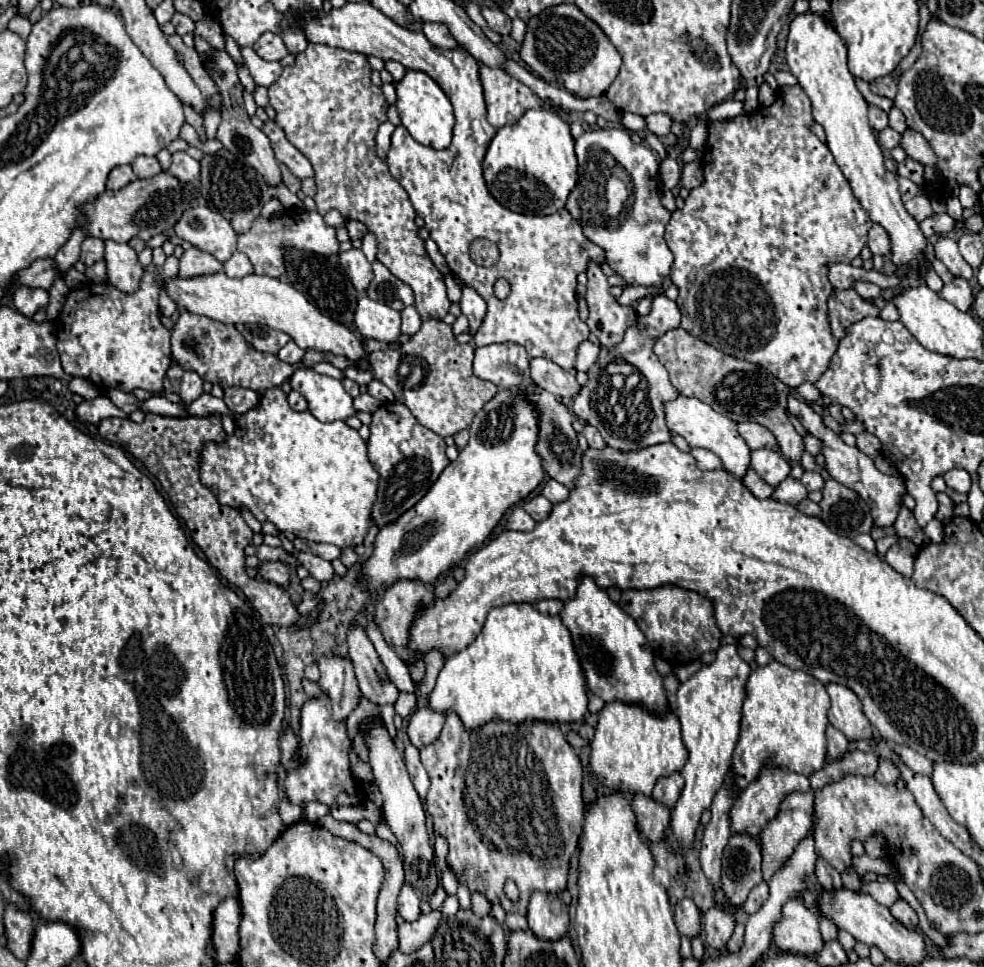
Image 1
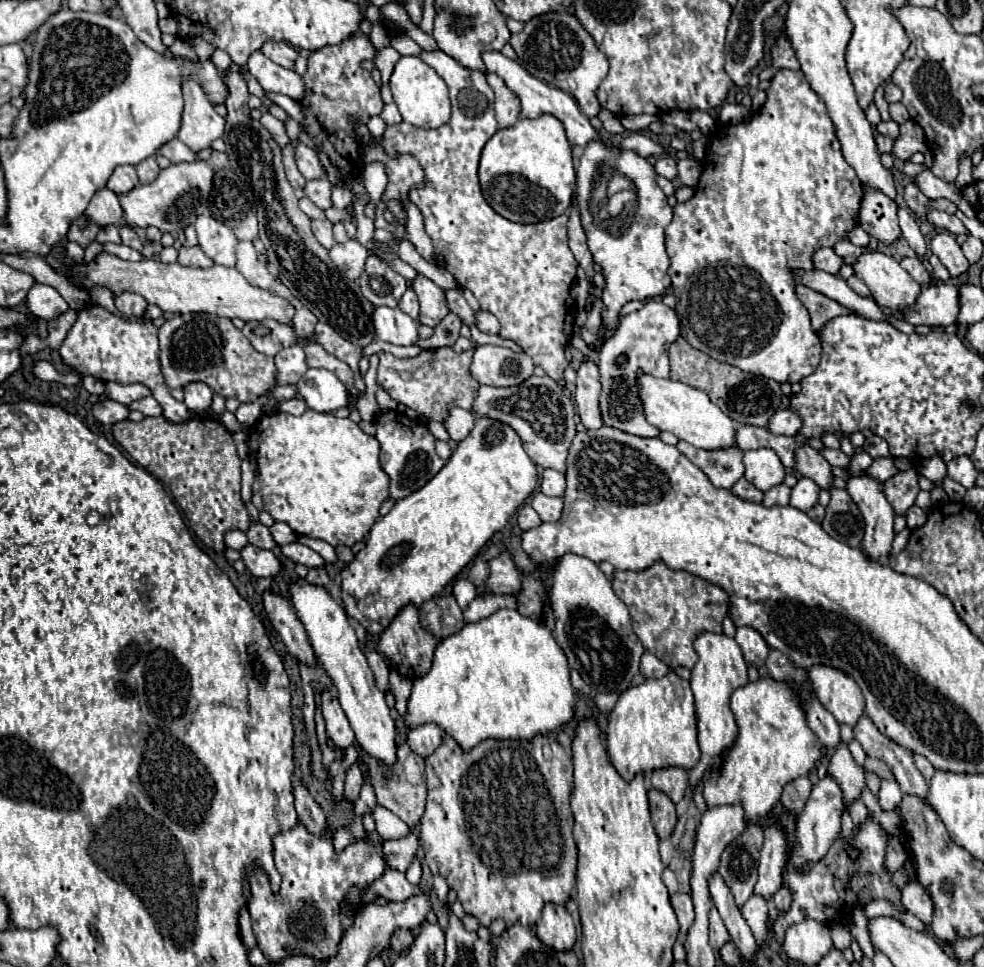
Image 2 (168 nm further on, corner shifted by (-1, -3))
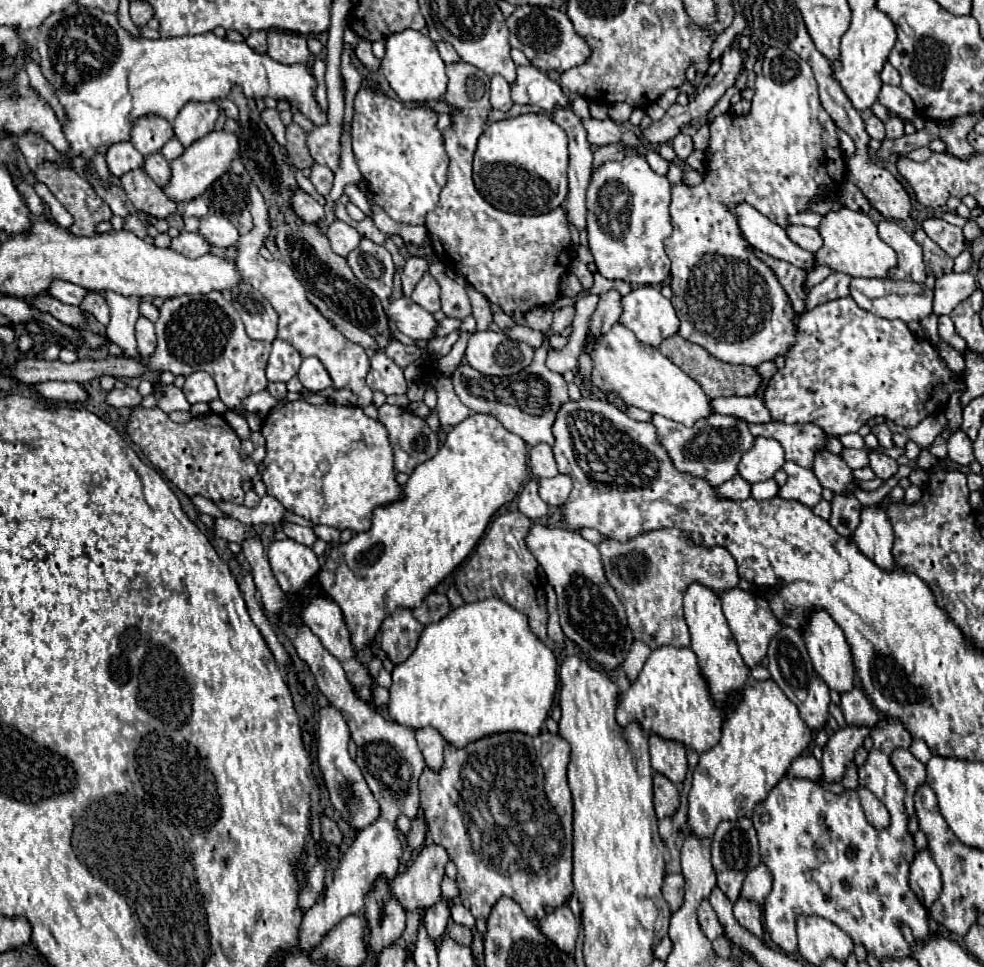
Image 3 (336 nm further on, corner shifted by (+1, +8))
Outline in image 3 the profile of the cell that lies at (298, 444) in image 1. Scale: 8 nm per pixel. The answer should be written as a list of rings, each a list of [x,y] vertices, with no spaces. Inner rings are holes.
[[[293,401],[265,417],[261,433],[267,439],[267,469],[263,473],[267,493],[279,499],[285,509],[301,515],[313,525],[327,525],[339,531],[351,529],[355,533],[369,531],[373,509],[403,497],[403,489],[395,479],[393,447],[387,429],[377,419],[367,417],[357,405],[309,405],[305,401]]]

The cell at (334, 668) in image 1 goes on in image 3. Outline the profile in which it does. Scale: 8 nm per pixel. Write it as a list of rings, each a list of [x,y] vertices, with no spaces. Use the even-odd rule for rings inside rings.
[[[323,707],[321,709],[321,717],[319,717],[319,753],[317,753],[317,763],[321,767],[323,779],[325,779],[325,787],[329,791],[329,799],[333,803],[333,807],[337,809],[337,813],[341,815],[341,819],[353,829],[353,831],[361,831],[367,825],[371,825],[377,819],[377,799],[373,797],[371,789],[365,783],[365,777],[359,769],[359,765],[351,759],[349,751],[347,751],[347,743],[349,743],[349,727],[345,725],[345,719],[341,717],[341,713],[337,713],[337,709]]]

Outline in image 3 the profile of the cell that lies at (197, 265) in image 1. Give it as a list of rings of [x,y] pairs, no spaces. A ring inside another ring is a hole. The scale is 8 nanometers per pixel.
[[[181,231],[181,235],[171,241],[171,249],[185,255],[185,257],[189,257],[189,259],[195,259],[195,257],[205,255],[209,251],[209,245],[199,233]]]

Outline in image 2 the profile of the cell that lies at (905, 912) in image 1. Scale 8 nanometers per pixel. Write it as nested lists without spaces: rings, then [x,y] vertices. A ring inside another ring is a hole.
[[[911,882],[907,884],[903,890],[901,890],[901,904],[907,912],[915,914],[925,926],[931,922],[931,914],[933,914],[933,904],[931,904],[931,898],[927,894],[927,890],[917,884],[917,882]]]

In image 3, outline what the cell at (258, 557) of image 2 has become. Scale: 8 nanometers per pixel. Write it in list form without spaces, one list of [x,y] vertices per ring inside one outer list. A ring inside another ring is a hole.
[[[217,517],[213,519],[215,533],[225,541],[241,543],[241,537],[245,537],[245,525],[233,517]]]

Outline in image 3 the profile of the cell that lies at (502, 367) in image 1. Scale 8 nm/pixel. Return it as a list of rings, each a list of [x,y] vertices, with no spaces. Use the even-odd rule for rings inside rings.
[[[477,331],[469,337],[465,361],[483,375],[507,377],[519,373],[533,361],[533,349],[505,333]]]

